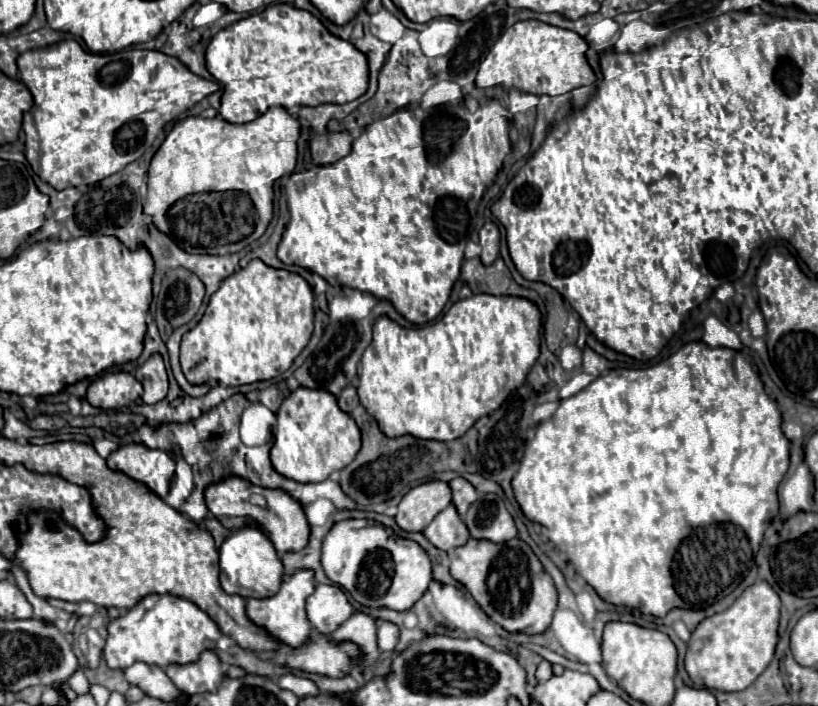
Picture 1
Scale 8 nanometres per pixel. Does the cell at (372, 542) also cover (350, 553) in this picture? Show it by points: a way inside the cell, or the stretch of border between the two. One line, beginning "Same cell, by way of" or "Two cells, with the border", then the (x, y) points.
Same cell, by way of (356, 548)

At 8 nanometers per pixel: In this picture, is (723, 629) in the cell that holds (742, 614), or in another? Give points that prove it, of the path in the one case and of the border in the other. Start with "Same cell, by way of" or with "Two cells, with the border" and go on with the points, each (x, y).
Same cell, by way of (730, 630)

